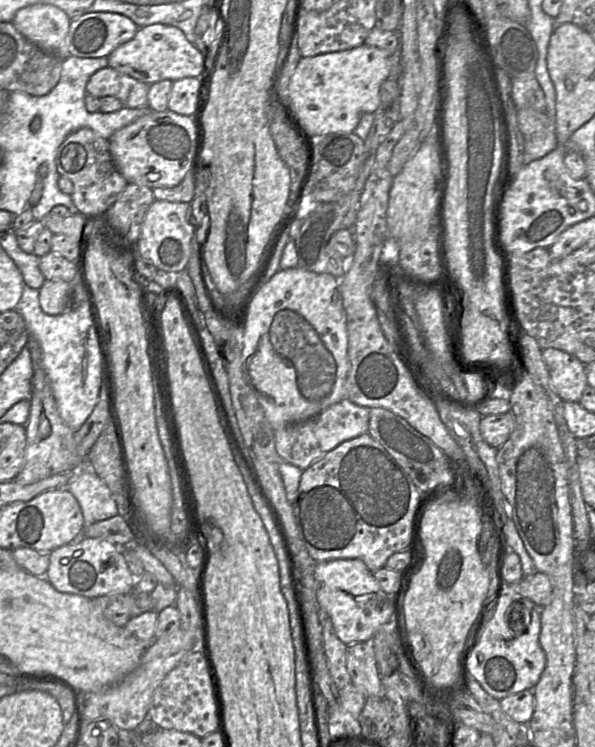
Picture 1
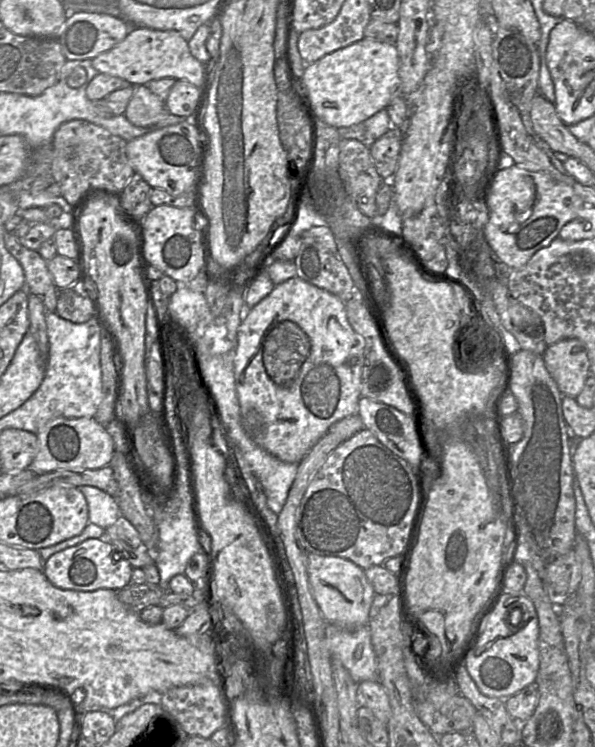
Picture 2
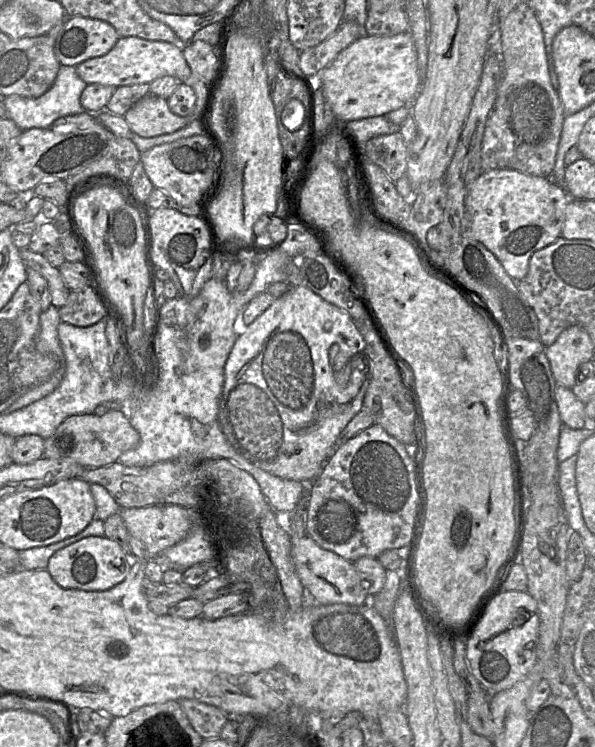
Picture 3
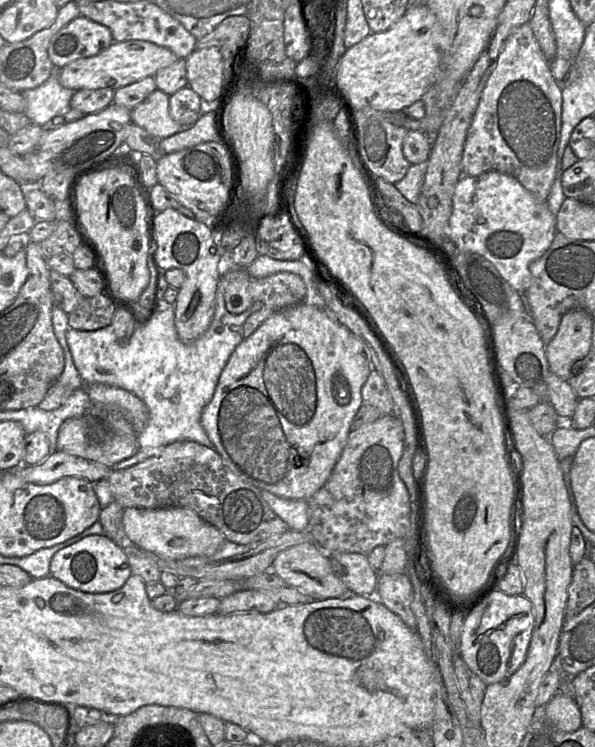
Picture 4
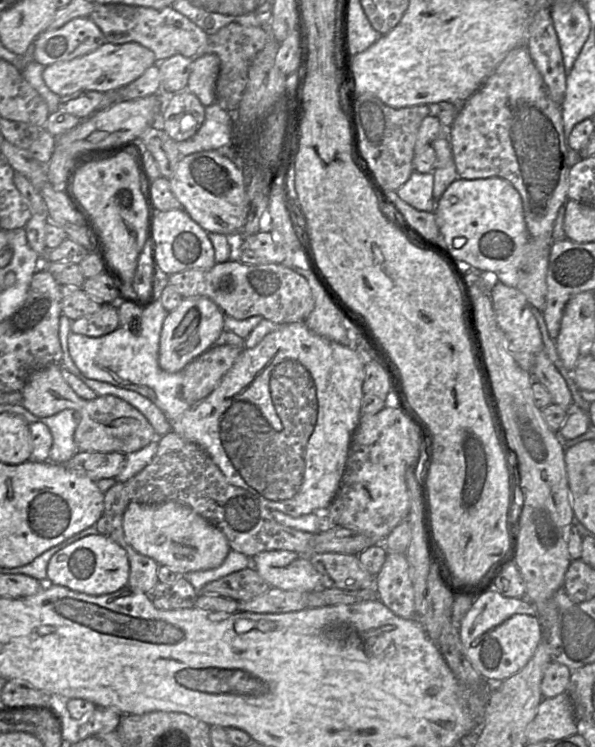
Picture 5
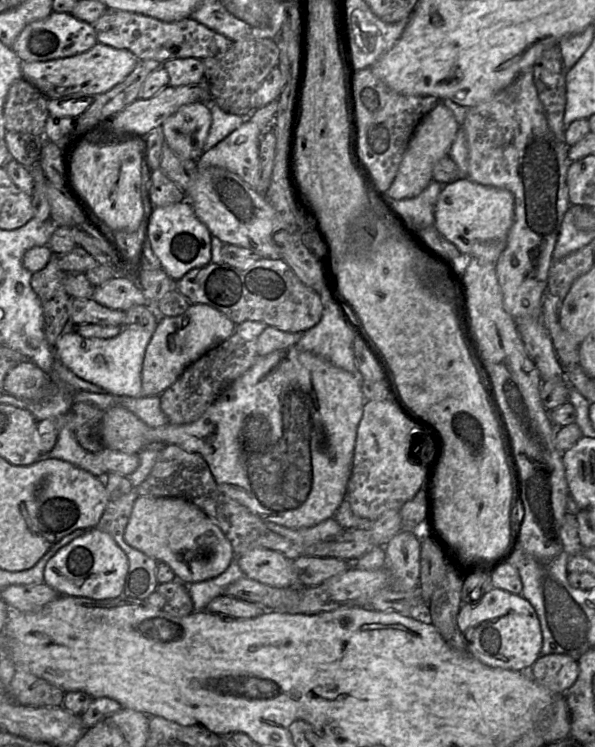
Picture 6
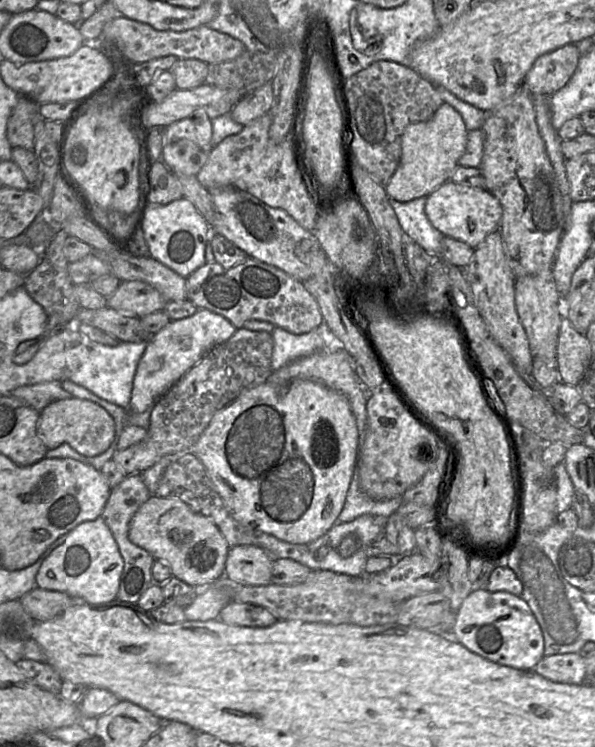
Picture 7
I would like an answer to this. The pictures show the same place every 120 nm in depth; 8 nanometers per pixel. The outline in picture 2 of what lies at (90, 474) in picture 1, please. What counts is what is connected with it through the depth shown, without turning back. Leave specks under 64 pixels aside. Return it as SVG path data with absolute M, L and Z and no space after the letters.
M77 487L85 496L88 504L89 522L104 530L113 525L121 516L121 511L114 497L93 487Z

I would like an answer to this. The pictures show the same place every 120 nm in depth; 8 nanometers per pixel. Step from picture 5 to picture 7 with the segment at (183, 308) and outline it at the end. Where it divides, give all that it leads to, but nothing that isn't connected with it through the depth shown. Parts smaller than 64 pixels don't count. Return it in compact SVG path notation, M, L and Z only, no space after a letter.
M201 308L190 317L171 320L147 342L134 376L129 410L142 413L152 409L210 349L227 341L236 331L236 327L230 321L208 309Z

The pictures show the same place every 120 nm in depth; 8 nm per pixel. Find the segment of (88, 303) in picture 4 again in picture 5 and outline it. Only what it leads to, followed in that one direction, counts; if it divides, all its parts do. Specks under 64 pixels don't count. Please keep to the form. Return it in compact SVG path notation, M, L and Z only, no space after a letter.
M102 304L97 312L72 321L71 333L100 337L115 331L120 327L116 305Z

